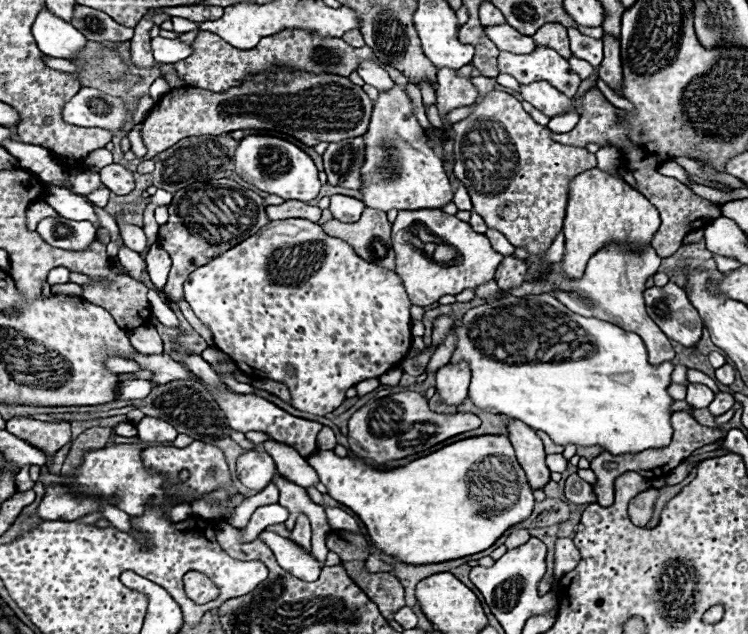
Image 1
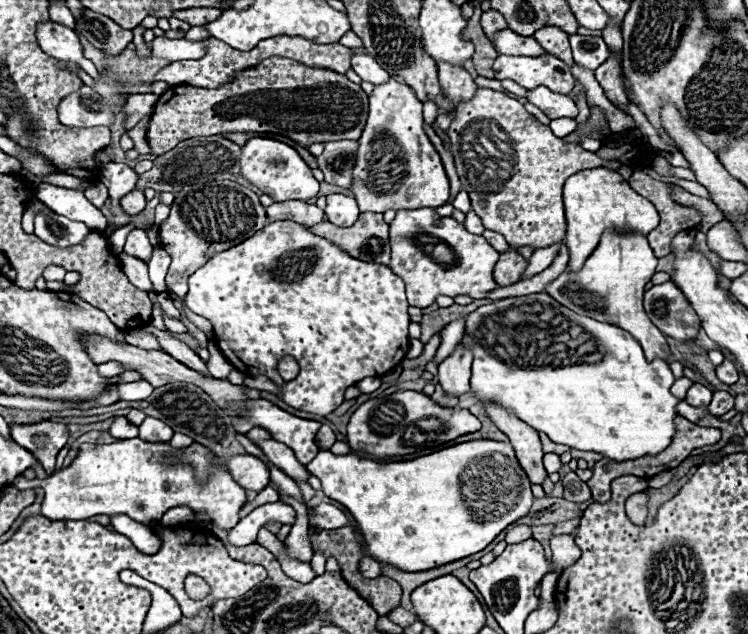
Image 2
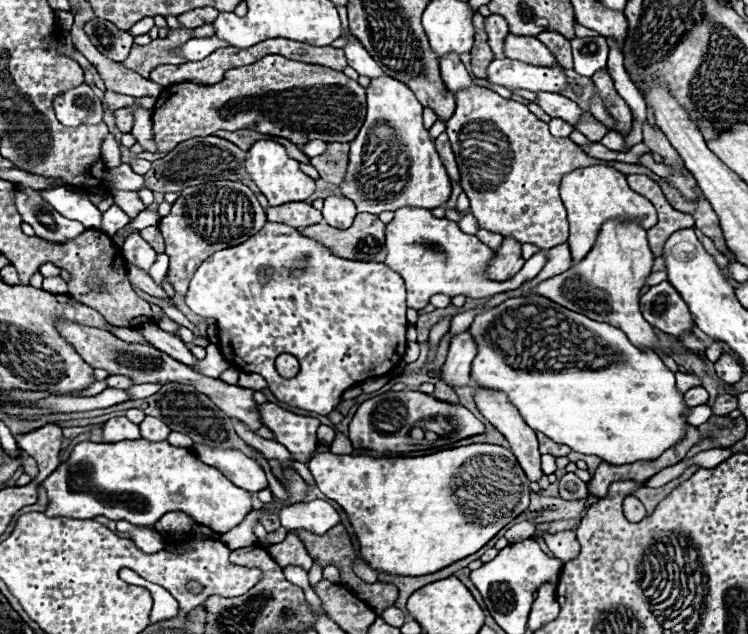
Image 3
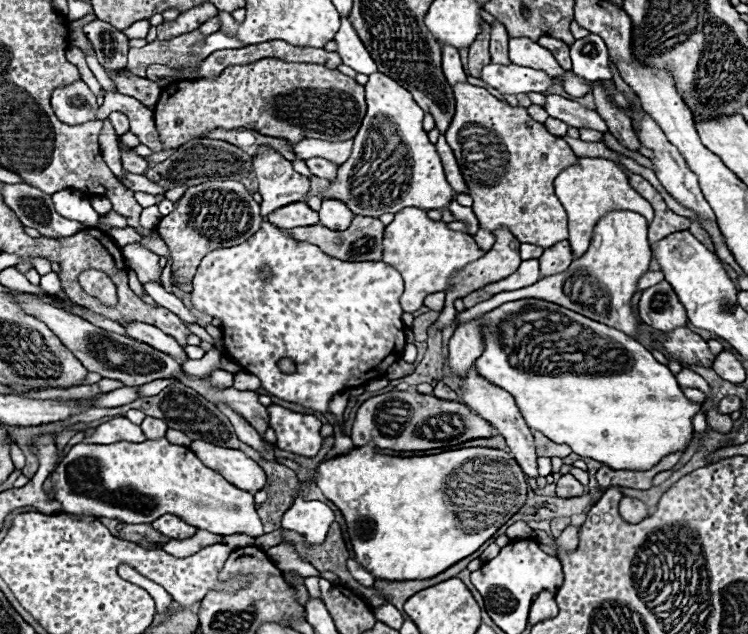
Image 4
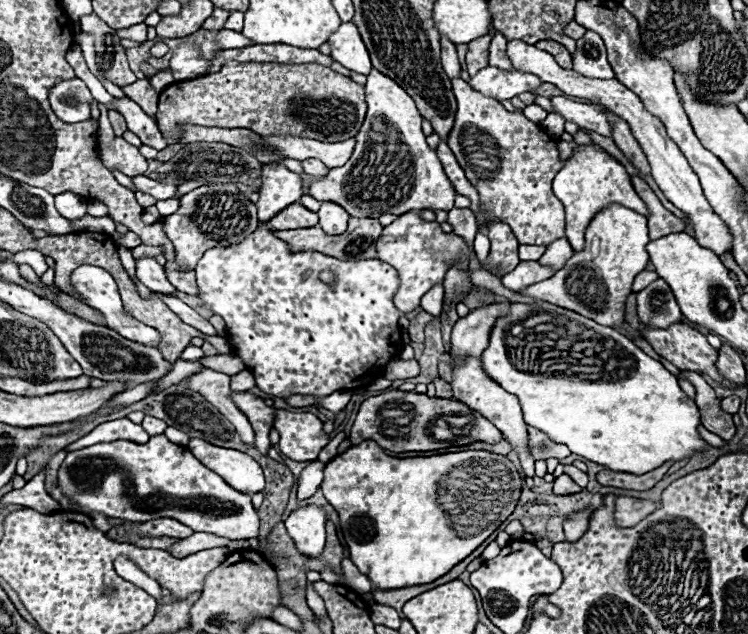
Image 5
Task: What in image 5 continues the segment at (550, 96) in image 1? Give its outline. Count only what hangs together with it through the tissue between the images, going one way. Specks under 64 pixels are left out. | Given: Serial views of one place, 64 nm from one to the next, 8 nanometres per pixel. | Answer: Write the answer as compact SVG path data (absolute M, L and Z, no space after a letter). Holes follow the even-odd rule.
M564 96L552 98L552 106L554 106L556 114L560 114L566 120L578 124L580 128L588 128L588 130L594 130L594 132L610 138L610 134L612 134L610 122L608 122L606 114L602 110L598 110L596 106L582 104L582 102L572 102Z

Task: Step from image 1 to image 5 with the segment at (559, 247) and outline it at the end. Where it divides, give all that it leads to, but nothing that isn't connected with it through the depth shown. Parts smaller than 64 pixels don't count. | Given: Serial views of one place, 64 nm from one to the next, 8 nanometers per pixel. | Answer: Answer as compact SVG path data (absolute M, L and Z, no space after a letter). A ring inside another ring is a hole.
M410 210L398 216L396 222L382 230L382 236L376 242L378 260L390 264L400 278L400 288L394 294L394 306L408 314L420 306L420 298L438 282L442 282L446 270L454 264L454 258L464 254L471 258L475 256L474 248L468 248L462 238L456 234L444 234L438 222L424 222L418 218L416 210ZM520 262L512 274L502 278L502 284L510 290L522 290L534 282L540 282L542 278L550 278L550 274L554 274L550 266L542 266L538 262Z

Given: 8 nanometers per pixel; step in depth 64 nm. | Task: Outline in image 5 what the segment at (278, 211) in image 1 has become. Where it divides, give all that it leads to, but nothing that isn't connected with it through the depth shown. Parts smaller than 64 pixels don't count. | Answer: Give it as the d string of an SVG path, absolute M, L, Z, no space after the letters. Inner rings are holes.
M300 204L288 206L268 222L272 230L294 230L294 228L298 230L298 226L316 226L316 224L318 216Z

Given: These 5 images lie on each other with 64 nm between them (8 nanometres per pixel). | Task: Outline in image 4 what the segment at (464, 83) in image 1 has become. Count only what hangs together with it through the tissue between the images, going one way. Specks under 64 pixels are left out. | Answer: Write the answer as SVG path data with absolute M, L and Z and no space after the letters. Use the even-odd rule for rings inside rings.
M454 46L442 48L442 70L450 86L454 86L456 82L466 82L464 68L460 64L460 56L458 56L458 50L454 50Z

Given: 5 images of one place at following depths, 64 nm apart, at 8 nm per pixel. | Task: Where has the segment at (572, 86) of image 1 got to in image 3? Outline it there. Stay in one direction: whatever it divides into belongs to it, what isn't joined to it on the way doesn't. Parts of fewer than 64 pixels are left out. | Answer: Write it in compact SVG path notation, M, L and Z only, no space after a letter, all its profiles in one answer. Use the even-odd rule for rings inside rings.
M494 60L486 68L486 78L492 84L504 86L508 90L550 90L550 92L560 92L568 88L568 80L564 74L562 66L552 66L552 68L542 68L542 66L530 66L518 60Z

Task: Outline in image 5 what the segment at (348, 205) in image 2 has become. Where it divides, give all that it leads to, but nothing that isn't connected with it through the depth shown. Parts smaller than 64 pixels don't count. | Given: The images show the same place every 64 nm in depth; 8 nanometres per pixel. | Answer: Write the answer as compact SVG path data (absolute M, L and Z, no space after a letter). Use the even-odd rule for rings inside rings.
M322 202L320 210L318 210L318 218L322 230L326 230L326 234L342 234L342 230L346 230L348 226L348 214L342 206L334 204L334 202Z

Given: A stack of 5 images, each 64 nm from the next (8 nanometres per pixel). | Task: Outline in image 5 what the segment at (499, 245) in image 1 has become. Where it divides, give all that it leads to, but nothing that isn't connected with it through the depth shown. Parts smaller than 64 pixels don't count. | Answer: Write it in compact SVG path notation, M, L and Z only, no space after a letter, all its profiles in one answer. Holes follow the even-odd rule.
M482 232L476 234L474 250L476 250L478 260L480 260L480 262L486 262L486 258L488 258L488 254L490 254L490 240L488 240L488 236L484 236Z

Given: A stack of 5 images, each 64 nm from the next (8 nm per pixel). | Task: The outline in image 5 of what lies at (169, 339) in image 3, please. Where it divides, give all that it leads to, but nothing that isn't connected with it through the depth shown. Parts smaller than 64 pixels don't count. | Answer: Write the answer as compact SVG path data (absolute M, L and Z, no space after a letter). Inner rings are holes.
M82 264L82 266L78 266L72 272L70 284L72 284L74 294L78 294L78 300L82 304L94 308L104 318L104 322L106 322L104 326L106 328L112 328L122 338L132 340L132 342L138 342L138 344L146 344L146 346L158 346L160 344L160 334L154 328L138 322L136 318L130 318L130 314L124 312L122 302L120 302L120 294L118 294L118 288L116 288L116 282L114 282L114 278L106 270L96 268L96 266L90 266L90 264Z

